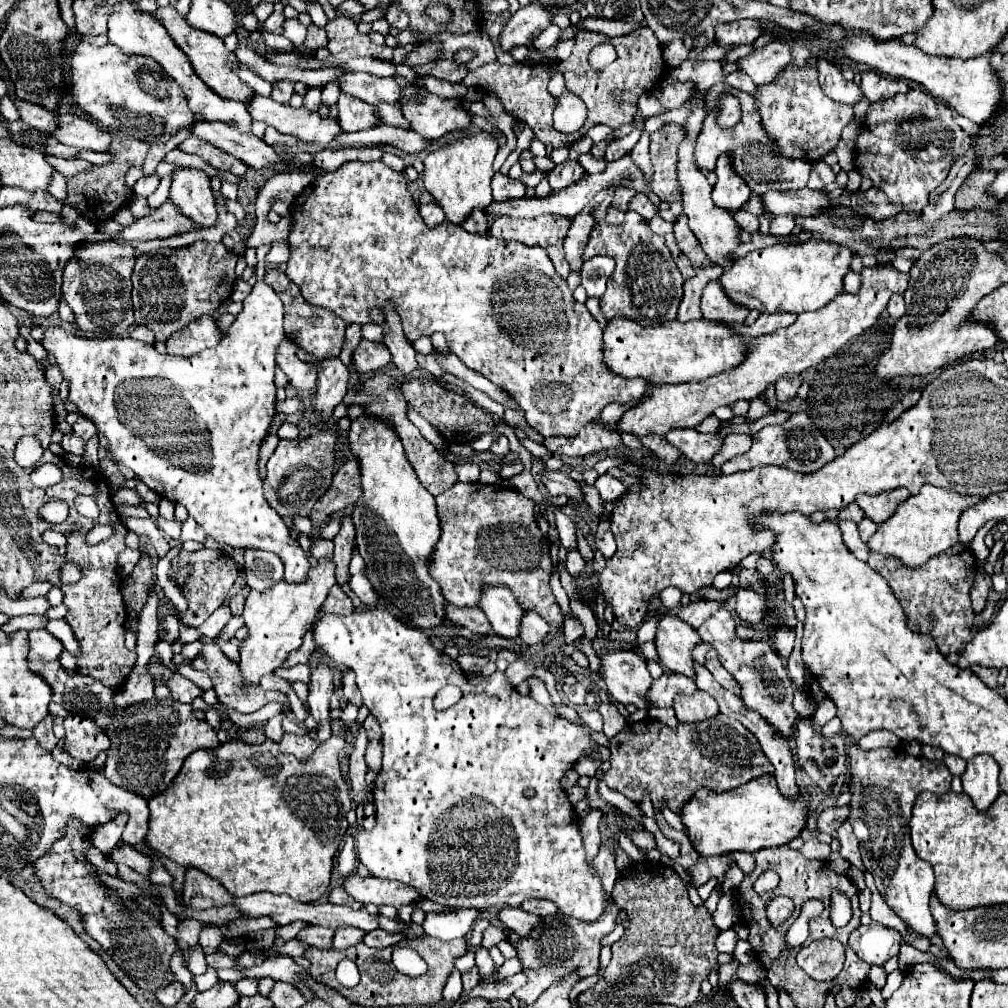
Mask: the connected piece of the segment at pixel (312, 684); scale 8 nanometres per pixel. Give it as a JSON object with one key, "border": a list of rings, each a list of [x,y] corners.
{"border":[[[317,664],[311,670],[311,678],[309,678],[307,686],[309,686],[307,708],[309,708],[309,714],[319,722],[319,732],[317,732],[319,742],[325,742],[331,736],[329,700],[331,700],[331,694],[335,690],[331,668],[327,664]]]}

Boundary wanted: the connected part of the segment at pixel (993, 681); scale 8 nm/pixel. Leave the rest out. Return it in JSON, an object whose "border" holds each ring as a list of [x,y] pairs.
{"border":[[[971,666],[971,672],[973,674],[977,674],[989,688],[999,688],[999,684],[997,684],[997,676],[999,676],[999,670],[989,670],[989,668],[985,668],[985,666]]]}

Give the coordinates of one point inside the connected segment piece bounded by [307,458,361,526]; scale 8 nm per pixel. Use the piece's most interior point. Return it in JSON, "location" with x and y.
{"location":[346,488]}

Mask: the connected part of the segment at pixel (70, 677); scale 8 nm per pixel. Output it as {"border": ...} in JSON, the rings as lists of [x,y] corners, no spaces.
{"border":[[[59,662],[29,664],[29,670],[41,676],[53,696],[71,694],[71,706],[93,718],[103,728],[109,728],[111,748],[103,768],[103,776],[125,790],[131,790],[145,800],[161,794],[181,770],[185,758],[195,750],[213,750],[219,746],[217,732],[205,720],[205,710],[195,710],[191,704],[181,704],[173,698],[151,698],[147,702],[115,710],[113,692],[91,676],[81,676],[65,670]]]}

